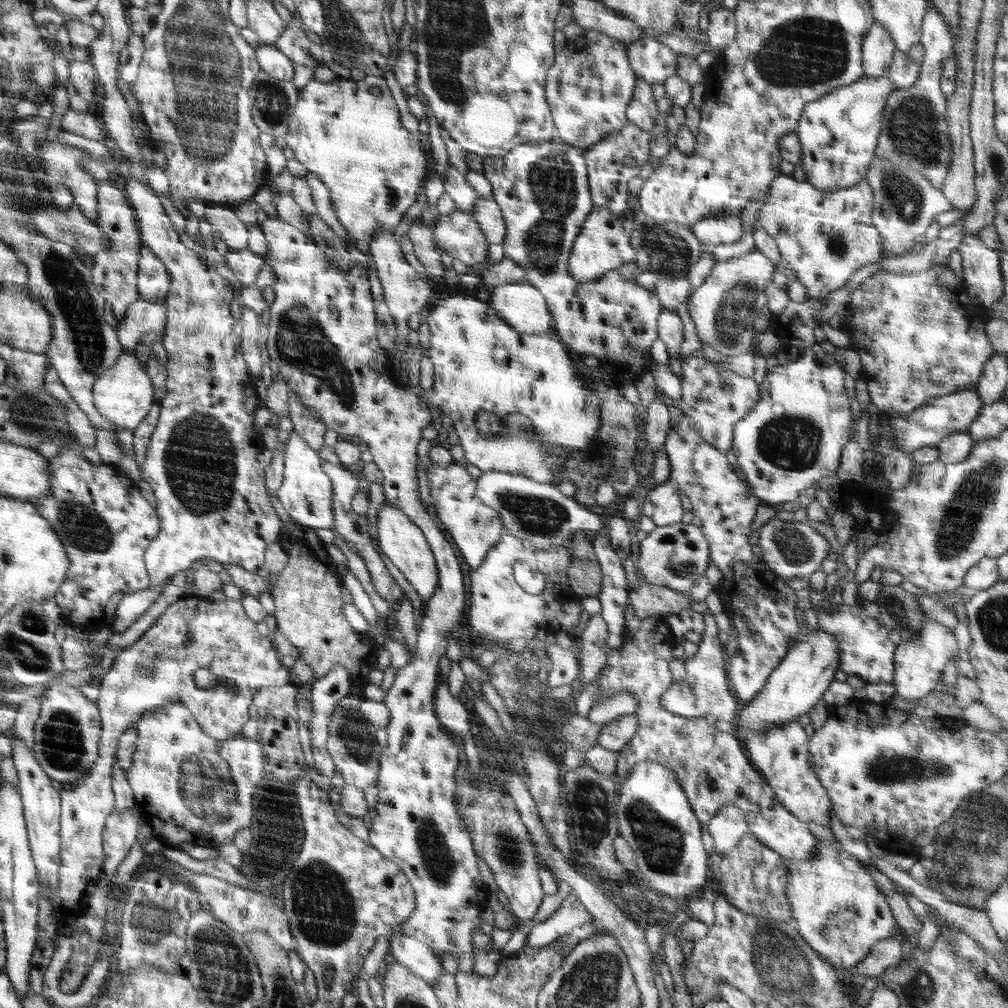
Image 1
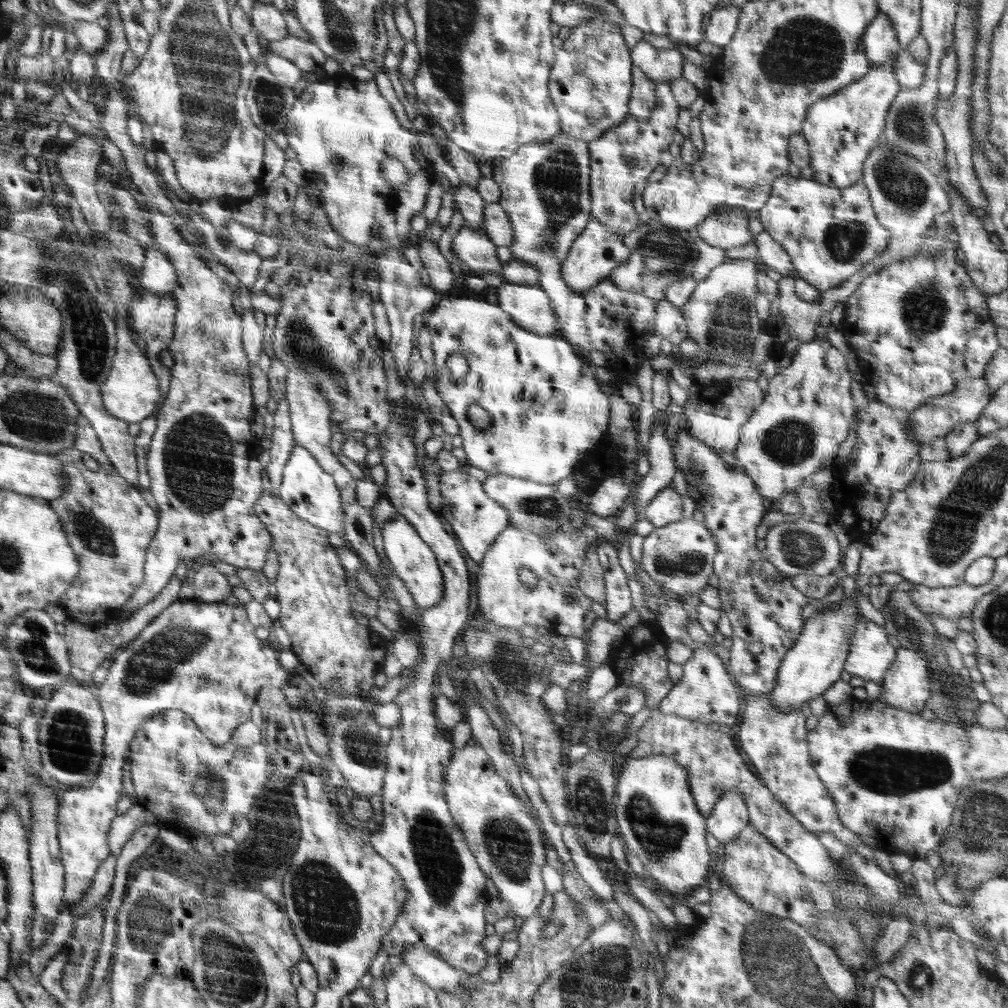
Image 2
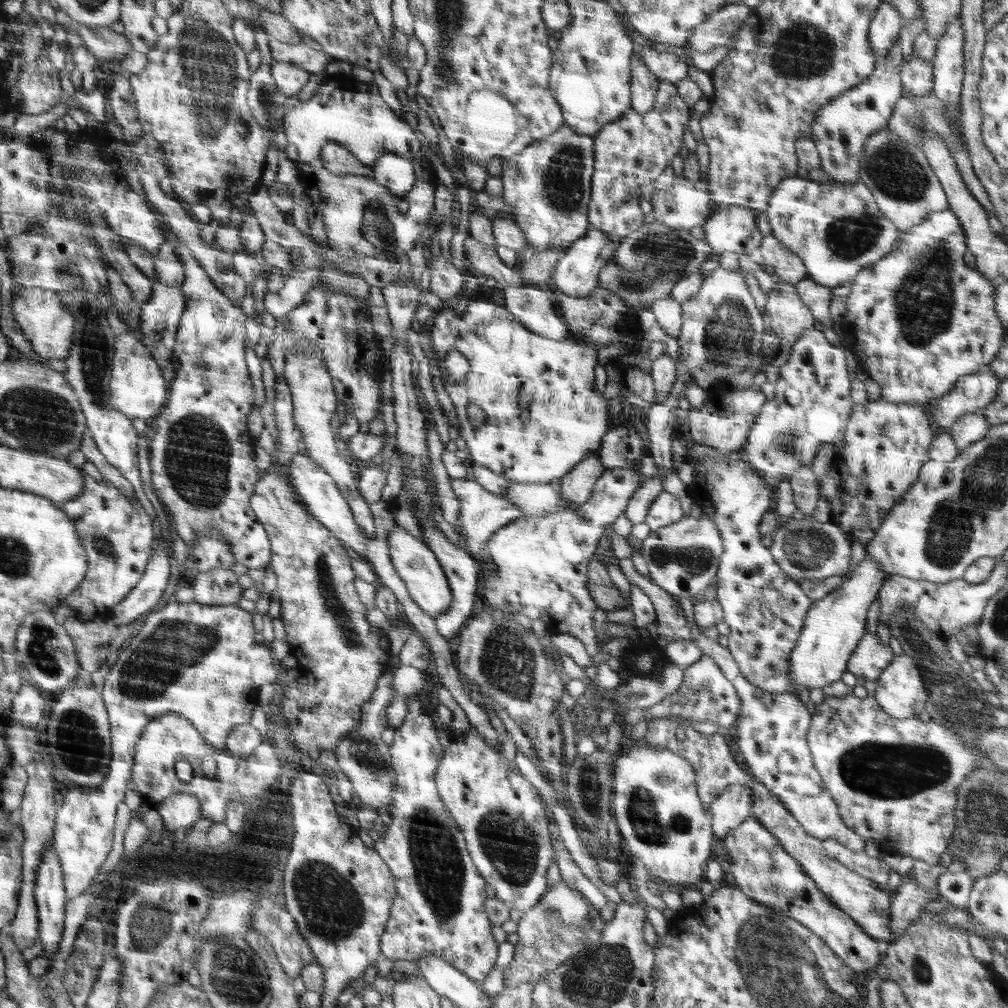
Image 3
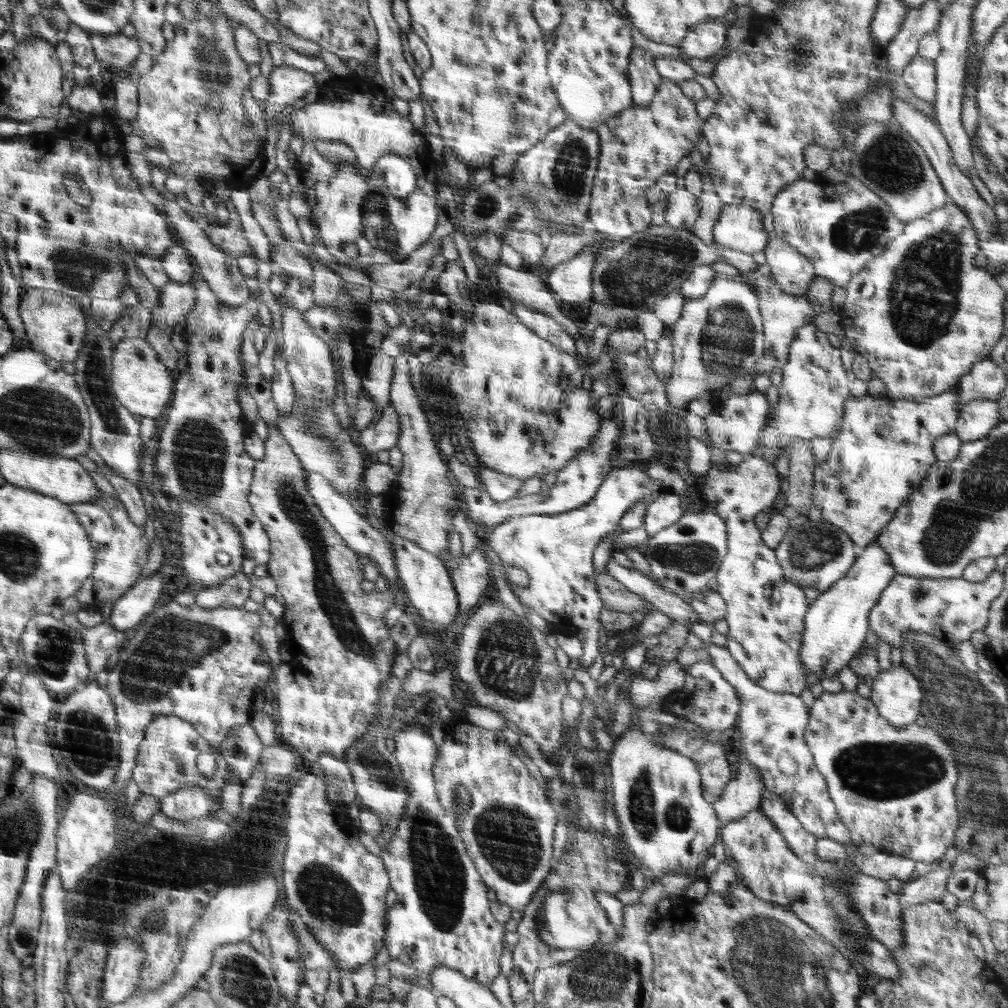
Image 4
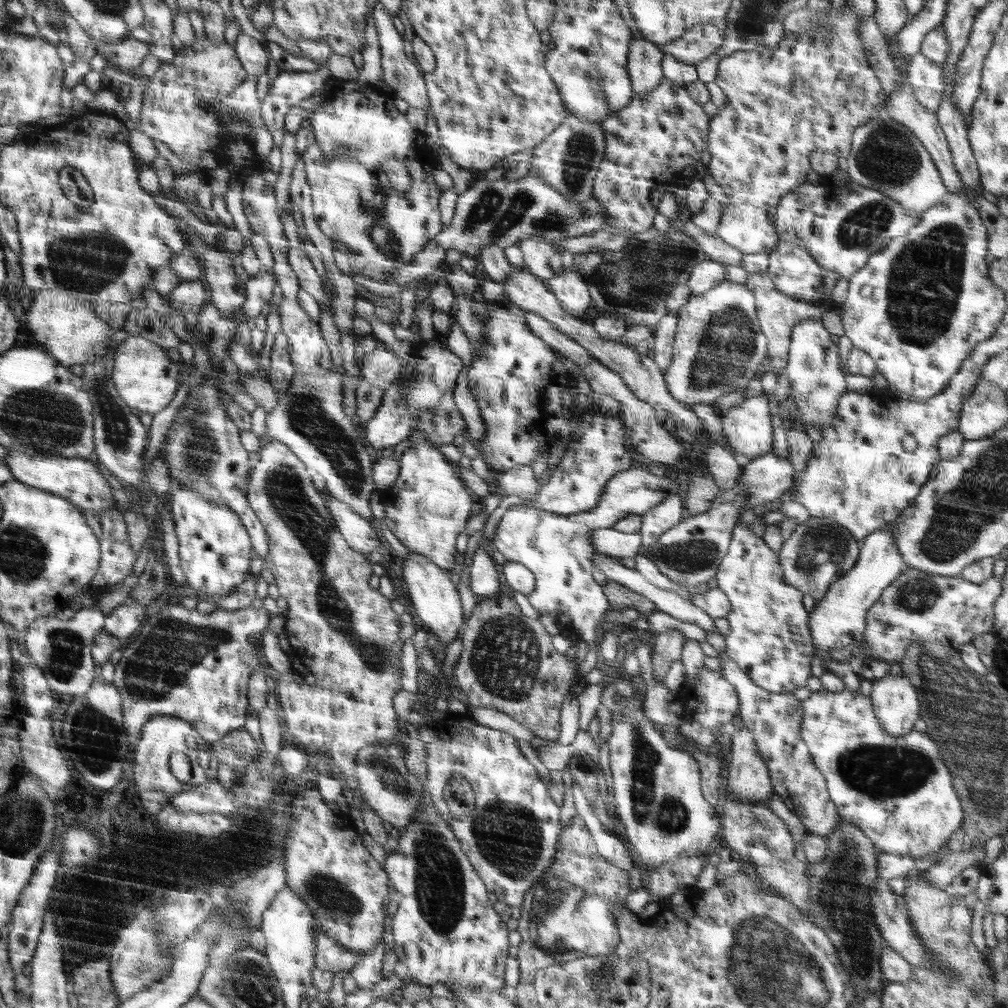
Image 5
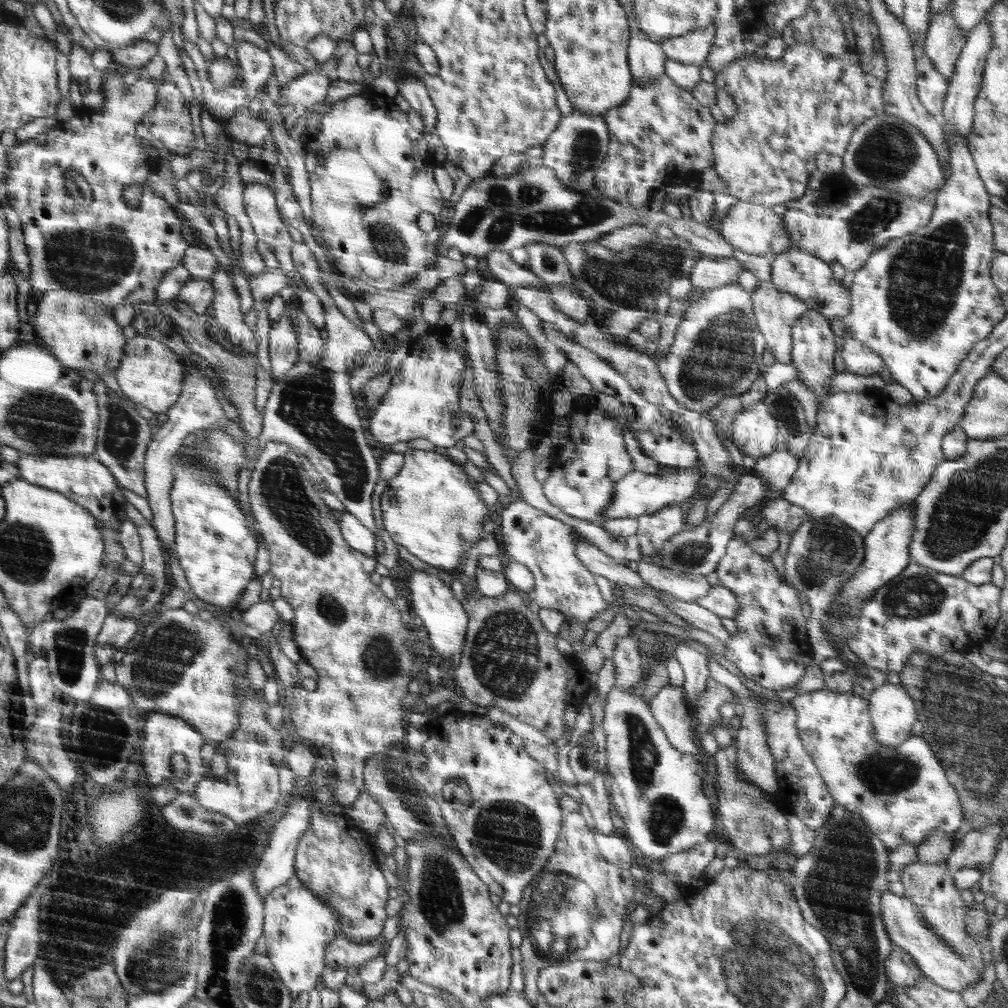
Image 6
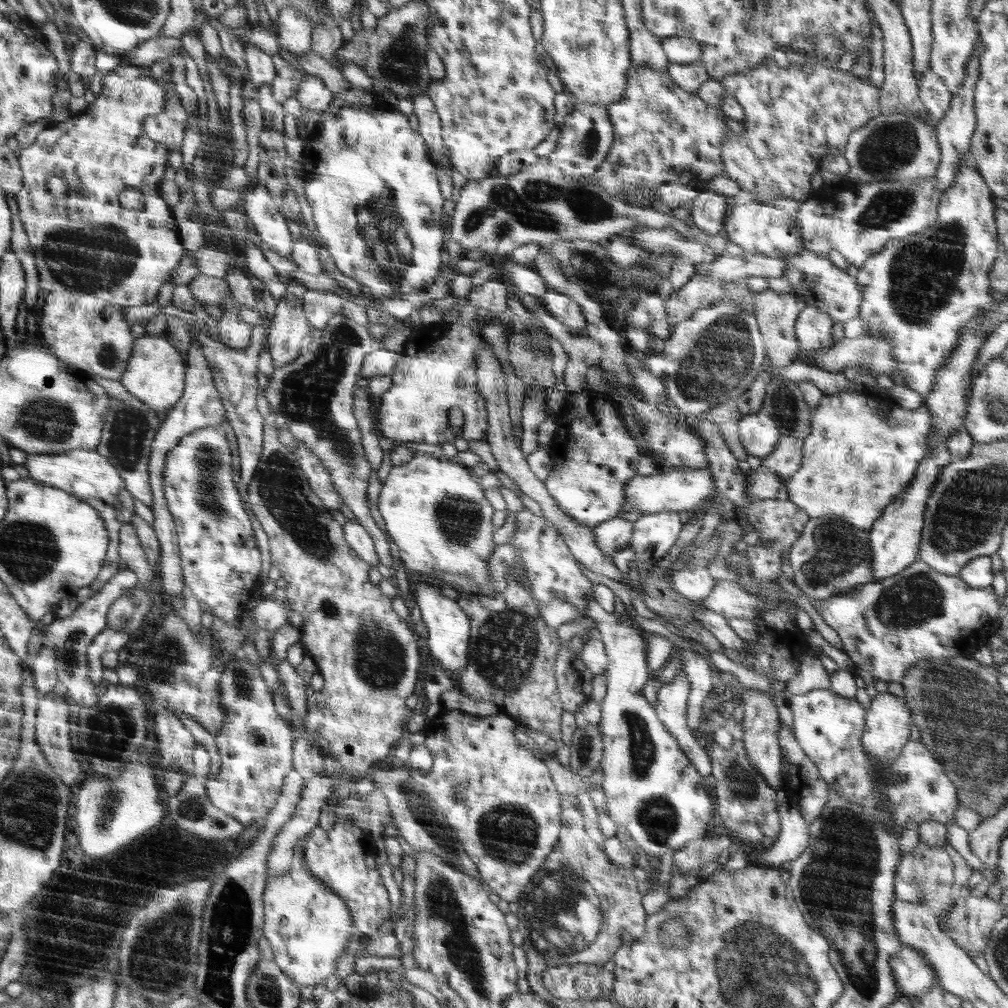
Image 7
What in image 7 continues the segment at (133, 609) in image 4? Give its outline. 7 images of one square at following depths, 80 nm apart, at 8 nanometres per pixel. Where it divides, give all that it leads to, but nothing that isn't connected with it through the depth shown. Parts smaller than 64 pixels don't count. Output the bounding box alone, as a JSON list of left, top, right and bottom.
[87,626,131,686]

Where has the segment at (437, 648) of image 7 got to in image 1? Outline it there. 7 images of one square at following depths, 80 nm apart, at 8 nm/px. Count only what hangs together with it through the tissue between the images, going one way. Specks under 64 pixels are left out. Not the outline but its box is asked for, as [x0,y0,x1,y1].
[376,501,438,602]

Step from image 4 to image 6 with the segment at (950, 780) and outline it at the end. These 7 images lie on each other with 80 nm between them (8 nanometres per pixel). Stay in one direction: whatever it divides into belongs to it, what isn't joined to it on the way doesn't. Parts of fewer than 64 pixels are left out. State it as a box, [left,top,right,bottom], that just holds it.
[791,690,963,850]

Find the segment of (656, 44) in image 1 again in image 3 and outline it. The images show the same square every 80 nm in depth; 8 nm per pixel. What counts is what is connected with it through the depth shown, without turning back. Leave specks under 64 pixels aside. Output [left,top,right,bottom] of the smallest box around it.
[637,46,690,83]

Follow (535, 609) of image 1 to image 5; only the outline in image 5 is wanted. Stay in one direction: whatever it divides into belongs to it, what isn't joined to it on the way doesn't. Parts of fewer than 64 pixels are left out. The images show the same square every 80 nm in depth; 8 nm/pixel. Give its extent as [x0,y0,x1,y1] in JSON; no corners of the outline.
[493,465,684,677]

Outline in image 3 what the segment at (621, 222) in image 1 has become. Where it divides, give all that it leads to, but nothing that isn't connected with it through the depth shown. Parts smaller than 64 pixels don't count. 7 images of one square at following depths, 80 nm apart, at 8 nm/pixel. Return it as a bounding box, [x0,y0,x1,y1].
[551,227,618,298]

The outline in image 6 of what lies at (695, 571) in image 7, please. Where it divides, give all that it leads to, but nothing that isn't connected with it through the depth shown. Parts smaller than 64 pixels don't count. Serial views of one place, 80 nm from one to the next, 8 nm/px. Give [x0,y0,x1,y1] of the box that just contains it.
[637,558,711,601]

